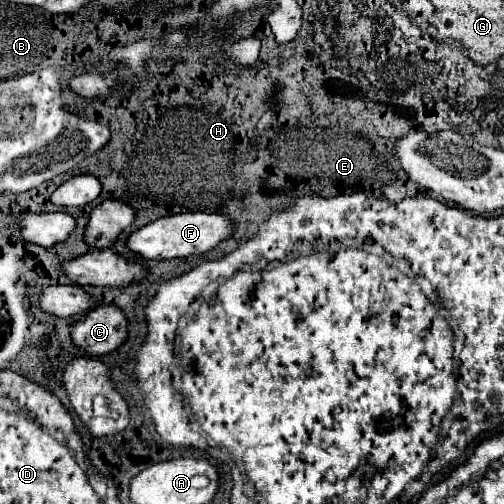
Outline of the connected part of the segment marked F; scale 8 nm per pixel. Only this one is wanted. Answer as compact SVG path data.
M178 213L170 217L160 217L138 231L130 233L126 239L126 247L140 255L142 259L174 259L174 257L188 257L188 255L202 255L216 247L222 239L232 235L232 221L224 215L214 213Z

